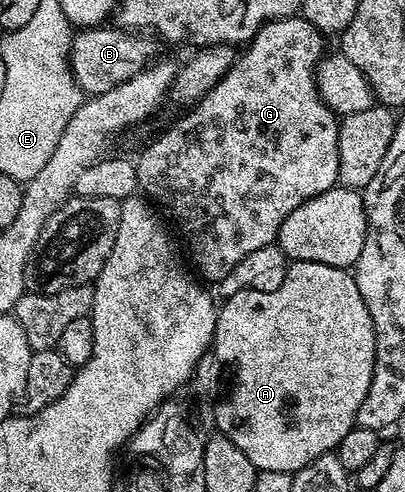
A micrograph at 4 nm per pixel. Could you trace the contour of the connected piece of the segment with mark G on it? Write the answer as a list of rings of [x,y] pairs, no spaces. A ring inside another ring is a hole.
[[[302,16],[279,18],[266,23],[256,33],[255,38],[237,53],[236,61],[232,63],[226,76],[222,76],[222,80],[218,80],[218,84],[214,84],[214,88],[210,88],[210,92],[206,92],[206,96],[202,96],[200,101],[184,112],[184,115],[161,138],[154,139],[141,152],[140,158],[135,159],[139,189],[157,207],[165,206],[172,213],[177,228],[184,233],[184,238],[188,241],[188,250],[192,253],[193,263],[191,262],[191,265],[193,267],[196,265],[212,281],[212,284],[219,283],[220,279],[228,275],[230,268],[234,268],[234,264],[246,260],[246,256],[250,256],[250,252],[258,252],[258,248],[273,245],[282,228],[282,220],[286,220],[286,216],[290,216],[290,212],[294,212],[294,208],[298,208],[298,204],[326,192],[330,187],[339,183],[338,132],[340,131],[340,118],[320,99],[316,79],[313,77],[316,73],[316,65],[320,63],[326,53],[324,42],[326,42],[325,35],[316,30],[314,24],[310,24]]]

